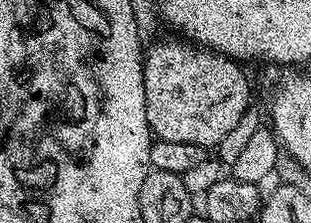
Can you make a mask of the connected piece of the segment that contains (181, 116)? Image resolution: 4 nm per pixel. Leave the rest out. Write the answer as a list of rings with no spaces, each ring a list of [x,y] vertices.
[[[163,41],[146,50],[143,78],[147,122],[158,140],[217,147],[241,115],[252,108],[251,85],[240,62],[191,43],[182,44]]]

